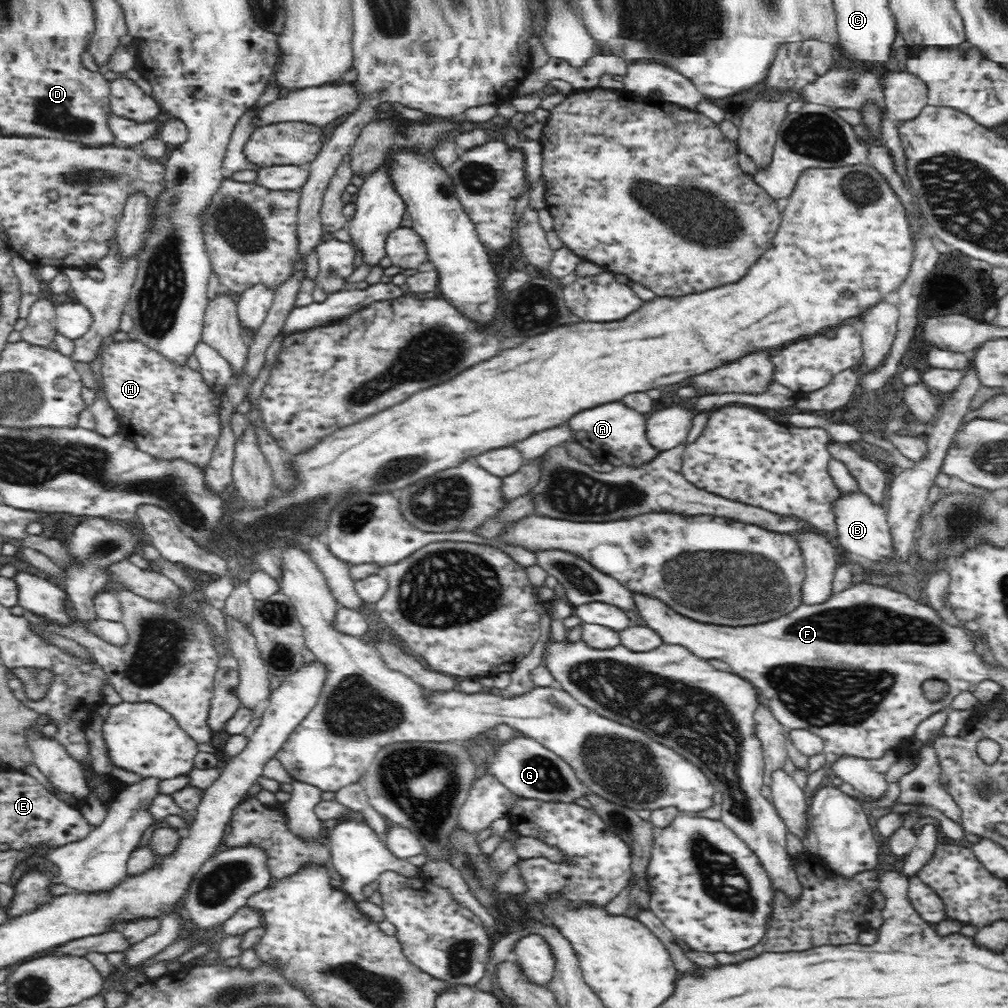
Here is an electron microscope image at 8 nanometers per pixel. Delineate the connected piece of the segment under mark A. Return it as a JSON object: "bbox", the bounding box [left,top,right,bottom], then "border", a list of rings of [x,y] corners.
{"bbox":[570,402,662,467],"border":[[[610,402],[598,408],[590,408],[586,412],[578,412],[576,416],[570,418],[570,426],[575,434],[575,440],[590,450],[597,461],[608,462],[614,467],[622,465],[639,467],[649,463],[662,452],[647,439],[646,415],[618,402]]]}

